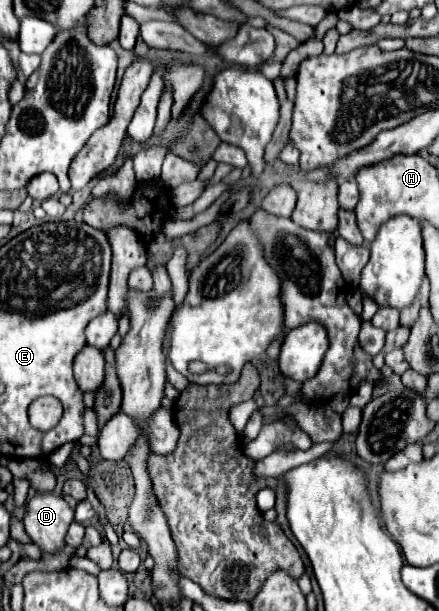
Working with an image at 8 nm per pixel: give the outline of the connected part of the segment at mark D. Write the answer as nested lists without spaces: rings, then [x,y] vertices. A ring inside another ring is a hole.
[[[44,492],[26,502],[22,522],[32,544],[36,544],[44,554],[52,554],[66,546],[64,536],[72,520],[74,510],[64,502],[64,498]]]

